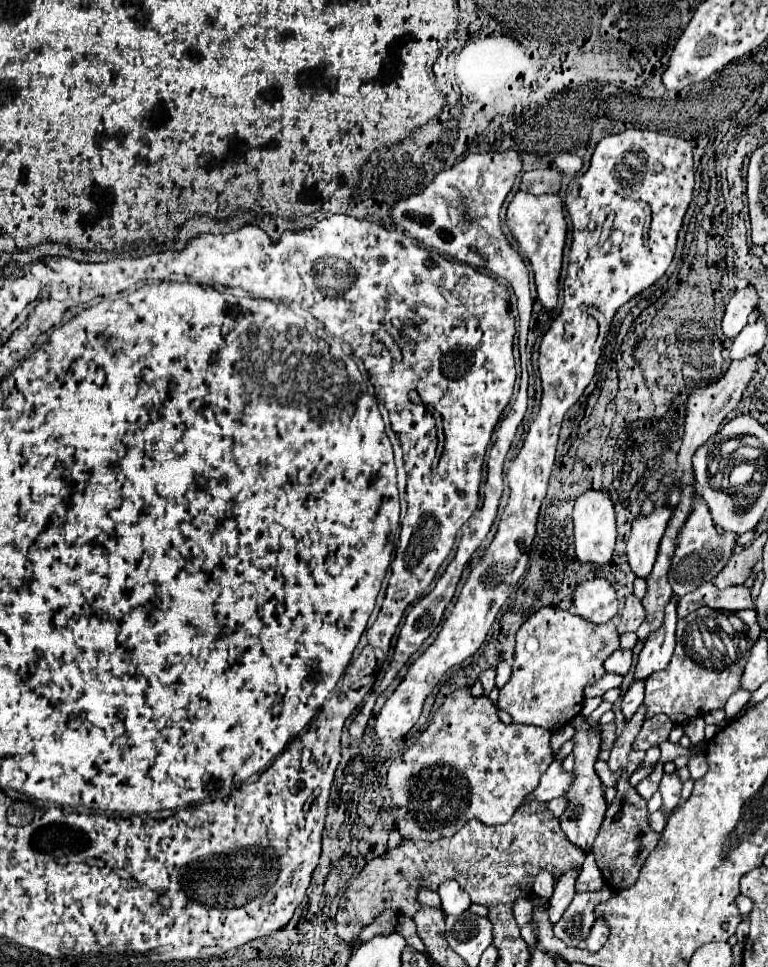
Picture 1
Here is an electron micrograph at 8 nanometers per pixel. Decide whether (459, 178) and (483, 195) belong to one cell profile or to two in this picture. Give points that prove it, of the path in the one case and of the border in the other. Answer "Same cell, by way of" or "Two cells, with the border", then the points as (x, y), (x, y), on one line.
Same cell, by way of (459, 184)

